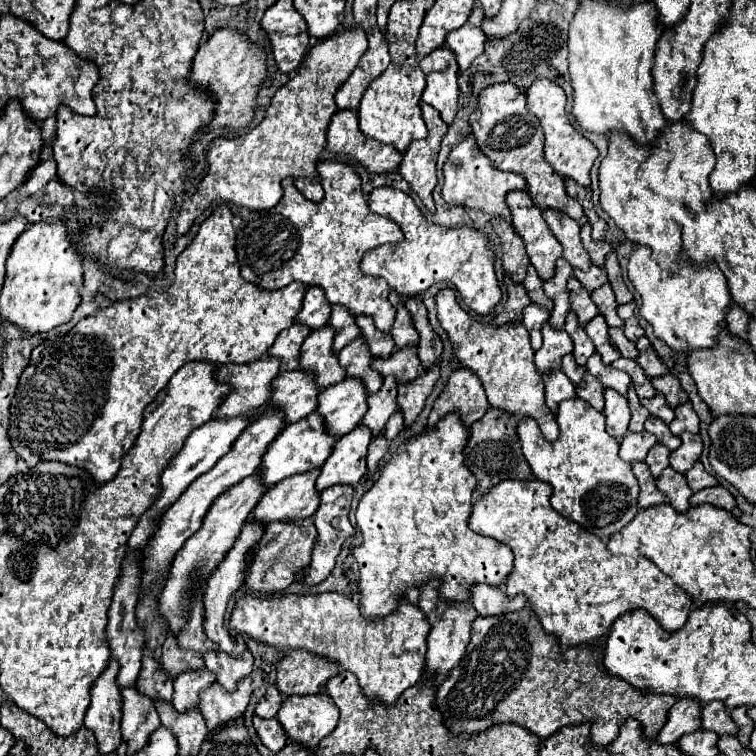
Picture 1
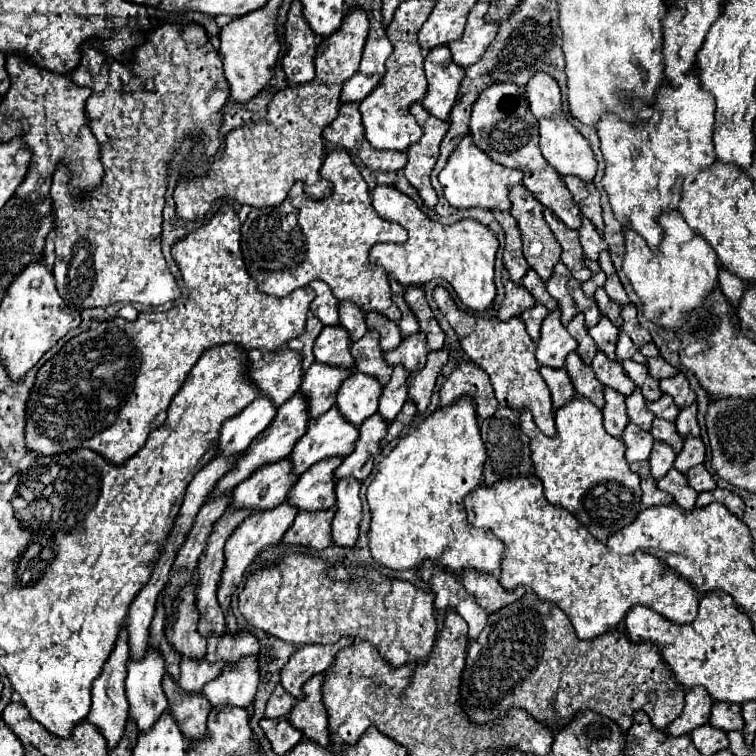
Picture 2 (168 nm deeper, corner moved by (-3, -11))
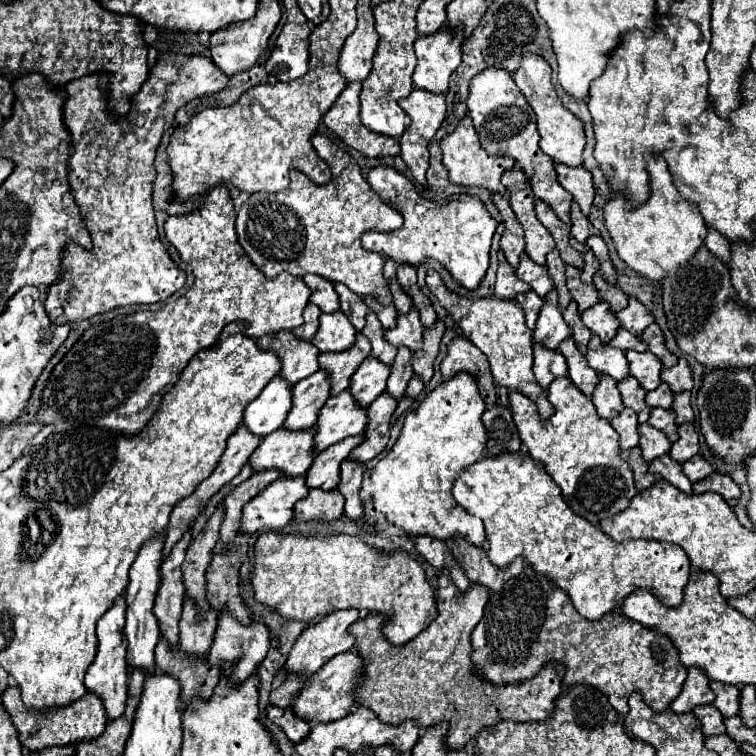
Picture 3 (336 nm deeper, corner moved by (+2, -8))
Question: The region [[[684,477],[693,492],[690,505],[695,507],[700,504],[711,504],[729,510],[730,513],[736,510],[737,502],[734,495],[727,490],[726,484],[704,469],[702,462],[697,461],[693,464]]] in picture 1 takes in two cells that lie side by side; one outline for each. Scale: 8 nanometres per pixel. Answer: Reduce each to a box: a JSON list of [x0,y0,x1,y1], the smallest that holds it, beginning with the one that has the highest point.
[[684,461,721,492],[690,482,737,510]]

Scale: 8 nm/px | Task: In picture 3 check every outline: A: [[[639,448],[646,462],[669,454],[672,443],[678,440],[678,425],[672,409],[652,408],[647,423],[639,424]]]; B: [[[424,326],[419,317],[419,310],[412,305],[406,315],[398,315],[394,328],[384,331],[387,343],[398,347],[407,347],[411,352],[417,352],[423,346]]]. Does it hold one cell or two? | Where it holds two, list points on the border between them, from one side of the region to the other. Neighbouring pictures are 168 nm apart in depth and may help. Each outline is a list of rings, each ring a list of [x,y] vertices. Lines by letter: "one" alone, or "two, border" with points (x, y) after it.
A: two, border (647, 423), (660, 430), (671, 443)
B: one

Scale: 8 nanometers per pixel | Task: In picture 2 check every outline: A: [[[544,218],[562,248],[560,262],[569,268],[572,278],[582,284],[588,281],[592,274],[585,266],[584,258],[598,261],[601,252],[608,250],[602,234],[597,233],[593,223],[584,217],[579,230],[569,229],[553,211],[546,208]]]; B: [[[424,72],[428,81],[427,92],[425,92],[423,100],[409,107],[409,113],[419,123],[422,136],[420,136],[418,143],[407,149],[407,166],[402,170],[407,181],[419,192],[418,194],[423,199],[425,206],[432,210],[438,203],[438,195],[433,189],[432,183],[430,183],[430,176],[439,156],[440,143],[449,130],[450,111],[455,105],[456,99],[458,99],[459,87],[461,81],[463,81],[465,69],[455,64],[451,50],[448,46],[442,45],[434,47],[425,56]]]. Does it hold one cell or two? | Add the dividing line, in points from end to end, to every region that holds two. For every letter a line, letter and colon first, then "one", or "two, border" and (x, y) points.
A: two, border (579, 230), (579, 240), (584, 257)
B: two, border (421, 101), (421, 104), (431, 114), (449, 122)

